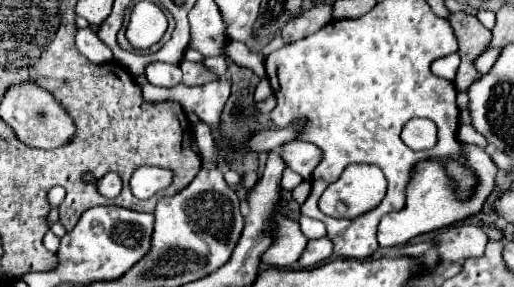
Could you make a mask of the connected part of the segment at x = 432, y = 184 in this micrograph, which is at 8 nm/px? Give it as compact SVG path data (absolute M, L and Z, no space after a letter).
M462 145L464 147L464 155L468 159L470 167L476 167L476 175L480 175L480 187L476 189L478 193L472 195L472 199L468 199L468 203L456 203L456 199L452 199L452 187L448 187L448 175L444 175L444 169L440 167L440 163L417 163L412 172L412 187L408 187L408 199L406 199L406 207L402 211L394 211L388 213L388 217L382 219L380 227L378 227L378 243L380 247L396 247L396 245L404 245L410 239L422 235L422 233L430 233L450 227L452 223L464 221L470 215L476 215L484 201L488 199L488 195L494 191L496 185L496 177L498 177L498 167L494 165L492 157L476 147L476 145Z

